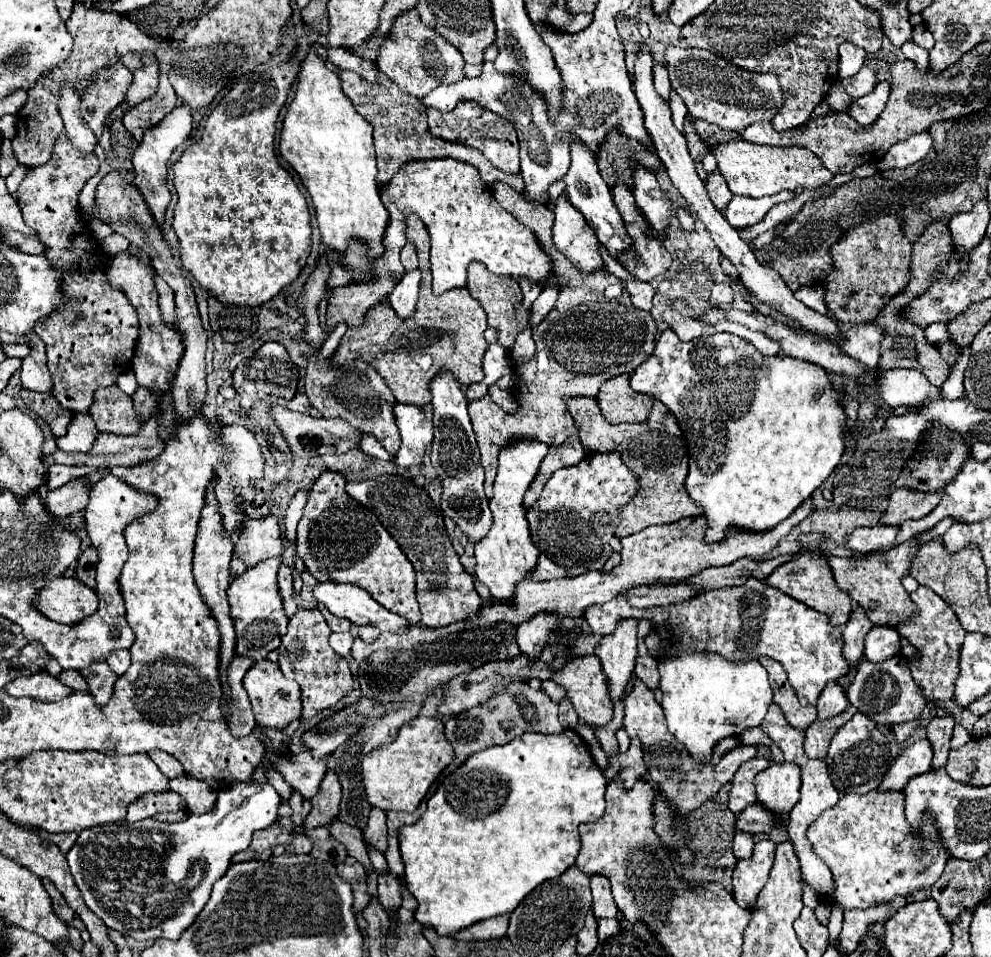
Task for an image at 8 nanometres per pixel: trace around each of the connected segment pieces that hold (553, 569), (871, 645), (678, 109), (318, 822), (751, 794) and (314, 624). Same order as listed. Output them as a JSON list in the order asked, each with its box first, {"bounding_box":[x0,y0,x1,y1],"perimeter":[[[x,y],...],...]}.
[{"bounding_box":[531,555,567,581],"perimeter":[[[539,555],[539,563],[535,565],[535,571],[531,571],[531,577],[535,581],[549,581],[549,579],[561,579],[567,577],[567,569],[555,565],[547,555]]]},{"bounding_box":[865,627,899,663],"perimeter":[[[873,627],[865,637],[865,657],[871,663],[883,663],[899,653],[899,633],[891,627]]]},{"bounding_box":[669,91,687,135],"perimeter":[[[675,91],[671,93],[669,107],[671,107],[671,113],[673,113],[673,123],[675,123],[675,127],[685,135],[685,117],[687,117],[687,107],[685,107],[685,103],[681,101],[681,97],[679,97]]]},{"bounding_box":[305,771,341,827],"perimeter":[[[327,771],[325,779],[321,781],[319,793],[311,799],[311,813],[305,819],[305,827],[321,827],[331,823],[339,813],[339,801],[341,801],[341,785],[335,775],[335,771]]]},{"bounding_box":[729,757,769,815],"perimeter":[[[757,757],[757,759],[751,759],[751,761],[743,763],[743,765],[737,769],[737,773],[735,773],[733,781],[731,781],[731,791],[729,791],[729,809],[731,809],[735,815],[741,813],[745,807],[749,807],[749,805],[753,805],[753,803],[757,801],[755,785],[753,785],[755,781],[753,781],[753,779],[755,779],[757,773],[763,771],[767,765],[769,765],[767,759]]]},{"bounding_box":[279,609,353,719],"perimeter":[[[299,609],[289,617],[289,631],[279,645],[279,667],[285,677],[295,679],[303,695],[303,719],[311,719],[317,713],[333,707],[353,689],[353,675],[345,657],[335,655],[329,645],[331,629],[327,627],[319,609]]]}]

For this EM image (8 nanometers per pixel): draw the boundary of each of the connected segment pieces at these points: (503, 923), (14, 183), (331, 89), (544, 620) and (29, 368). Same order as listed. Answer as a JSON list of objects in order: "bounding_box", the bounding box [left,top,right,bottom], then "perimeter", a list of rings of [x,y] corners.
[{"bounding_box":[455,915,509,941],"perimeter":[[[499,915],[499,919],[485,919],[483,923],[475,923],[455,935],[459,941],[489,941],[489,939],[501,939],[505,937],[509,927],[509,917]]]},{"bounding_box":[7,165,27,199],"perimeter":[[[19,165],[19,167],[15,167],[15,171],[7,177],[7,189],[9,189],[9,193],[11,193],[15,199],[17,199],[17,187],[19,187],[19,183],[21,183],[25,171],[27,171],[27,167],[25,167],[25,165]]]},{"bounding_box":[279,49,389,289],"perimeter":[[[309,49],[301,63],[297,93],[287,109],[281,129],[279,153],[301,175],[301,181],[313,199],[321,243],[331,263],[331,277],[327,281],[329,289],[353,281],[367,281],[369,275],[347,271],[339,265],[337,257],[345,251],[349,239],[365,241],[369,245],[369,259],[383,253],[381,239],[389,213],[381,203],[375,183],[377,167],[371,125],[355,111],[355,107],[351,107],[351,101],[343,95],[339,75],[327,69],[325,59],[321,59],[315,49]]]},{"bounding_box":[517,615,561,659],"perimeter":[[[533,615],[517,627],[519,649],[527,653],[531,659],[537,659],[541,649],[551,639],[551,635],[559,629],[559,625],[561,619],[555,619],[555,615]]]},{"bounding_box":[21,333,51,393],"perimeter":[[[31,333],[31,353],[23,359],[21,365],[21,385],[33,391],[51,393],[51,373],[45,365],[45,343]]]}]

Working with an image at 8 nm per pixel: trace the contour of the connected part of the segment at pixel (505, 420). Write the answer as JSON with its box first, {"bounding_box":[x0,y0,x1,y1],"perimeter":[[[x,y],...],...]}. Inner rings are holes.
{"bounding_box":[468,183,657,499],"perimeter":[[[495,183],[493,193],[503,209],[515,215],[521,225],[531,227],[541,249],[545,251],[545,255],[549,255],[553,267],[547,279],[551,279],[551,275],[559,275],[559,279],[563,279],[567,287],[559,293],[551,315],[547,315],[547,319],[543,319],[543,323],[539,323],[537,327],[531,327],[537,349],[545,351],[537,351],[531,361],[515,365],[515,381],[519,383],[519,387],[513,389],[513,395],[517,409],[513,413],[505,413],[497,403],[491,401],[489,393],[468,405],[471,425],[481,451],[481,465],[485,469],[487,499],[491,499],[493,495],[499,447],[505,447],[515,437],[541,439],[547,445],[559,445],[563,443],[563,439],[577,435],[579,429],[575,419],[571,419],[571,413],[567,411],[567,399],[597,397],[601,385],[607,379],[621,373],[633,373],[653,353],[657,335],[657,325],[651,313],[637,309],[631,303],[627,291],[621,291],[619,297],[609,297],[605,293],[619,279],[615,279],[603,267],[593,275],[583,275],[555,249],[551,241],[553,211],[549,207],[525,201],[521,193],[505,183]],[[521,385],[527,385],[527,391],[523,391]]]}

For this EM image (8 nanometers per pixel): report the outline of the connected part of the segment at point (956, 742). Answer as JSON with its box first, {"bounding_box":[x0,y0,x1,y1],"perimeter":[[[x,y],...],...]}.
{"bounding_box":[951,723,973,749],"perimeter":[[[955,723],[955,733],[953,733],[953,739],[951,739],[951,749],[963,747],[965,743],[971,741],[971,737],[973,737],[973,735],[971,735],[965,727],[961,727],[959,723]]]}

